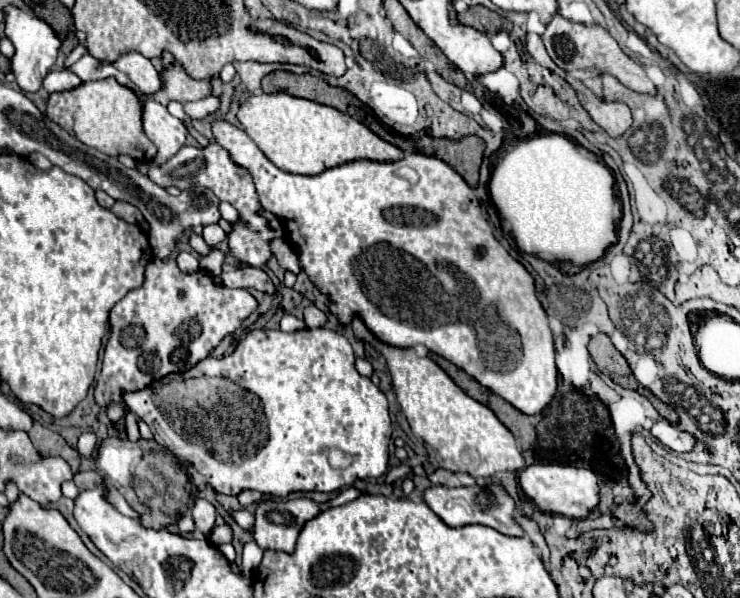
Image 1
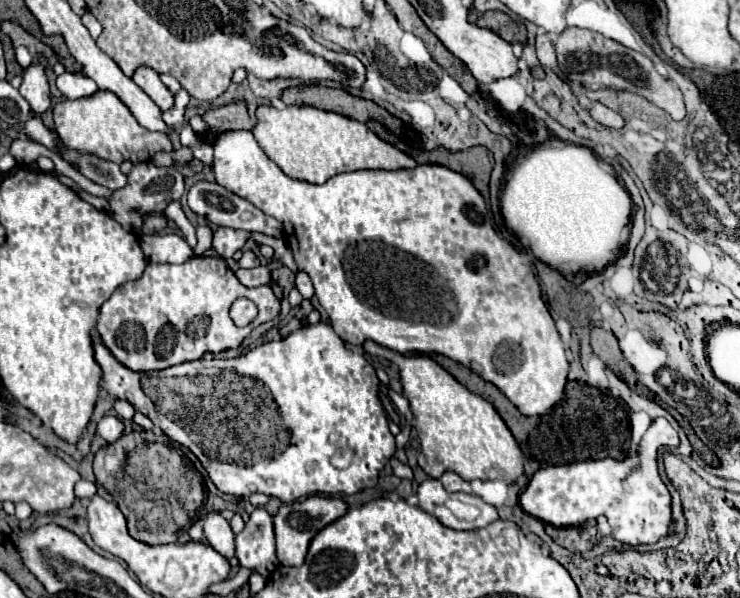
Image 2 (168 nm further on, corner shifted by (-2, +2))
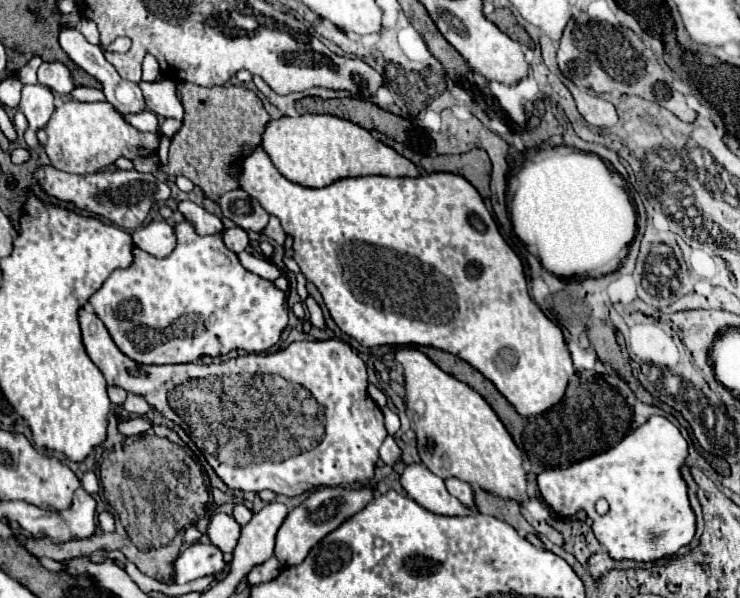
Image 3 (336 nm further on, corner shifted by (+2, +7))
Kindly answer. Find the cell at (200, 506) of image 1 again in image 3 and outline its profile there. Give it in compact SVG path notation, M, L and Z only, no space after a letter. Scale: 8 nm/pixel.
M214 513L210 517L206 535L210 537L210 541L222 551L222 553L232 553L240 535L240 525L236 523L234 517L226 515L226 513Z

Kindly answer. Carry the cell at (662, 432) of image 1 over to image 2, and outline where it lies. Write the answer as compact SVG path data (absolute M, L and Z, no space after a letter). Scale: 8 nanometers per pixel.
M656 418L640 444L622 460L604 458L538 470L522 492L520 506L534 518L556 528L580 526L586 520L604 514L612 528L611 535L618 542L630 548L656 544L670 534L672 526L672 496L658 473L660 448L676 448L678 444L680 438L674 426L666 418Z

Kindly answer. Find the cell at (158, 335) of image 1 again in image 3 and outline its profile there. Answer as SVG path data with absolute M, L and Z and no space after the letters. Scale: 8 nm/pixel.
M186 221L174 225L174 229L178 245L172 255L156 259L134 249L134 263L128 269L116 269L88 301L116 347L136 363L194 363L202 355L220 357L232 349L246 349L250 353L270 349L288 323L284 291L274 287L272 281L246 271L236 253L226 249L218 235L200 237Z

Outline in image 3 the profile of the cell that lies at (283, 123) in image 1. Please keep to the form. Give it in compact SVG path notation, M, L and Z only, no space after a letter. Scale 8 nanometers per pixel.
M304 113L296 117L284 115L280 119L272 119L262 133L262 147L268 153L270 161L286 179L306 187L326 187L336 179L360 175L388 175L388 177L420 175L412 161L408 161L382 141L374 139L370 131L334 115Z

